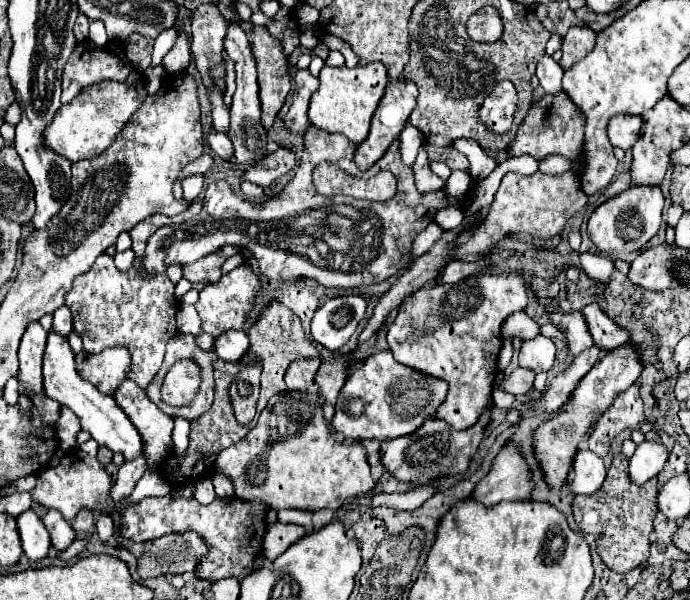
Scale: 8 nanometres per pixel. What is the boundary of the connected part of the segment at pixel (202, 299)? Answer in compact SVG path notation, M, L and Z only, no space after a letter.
M241 264L233 272L221 276L219 282L207 284L199 292L199 300L195 304L195 308L203 320L203 332L217 338L227 330L243 330L243 326L247 322L247 314L253 310L255 298L261 292L263 292L263 282L261 282L259 274L255 274L249 264Z

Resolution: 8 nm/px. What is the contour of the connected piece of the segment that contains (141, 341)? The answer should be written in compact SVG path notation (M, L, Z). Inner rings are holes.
M101 254L89 272L75 278L65 300L73 312L73 328L83 338L83 348L91 354L99 354L111 346L129 348L133 358L129 378L141 388L147 388L161 368L167 342L177 332L175 314L179 302L175 298L175 284L169 282L165 274L145 278L137 266L127 272L119 272L113 258L109 254Z

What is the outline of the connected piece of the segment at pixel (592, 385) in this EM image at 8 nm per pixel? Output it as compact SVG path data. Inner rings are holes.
M631 346L615 348L609 356L605 356L601 362L597 362L581 378L581 382L573 390L571 398L559 408L559 412L535 428L535 432L533 432L535 458L543 470L545 484L553 492L559 492L565 486L567 476L573 470L573 460L579 452L579 446L585 444L589 430L593 430L593 422L597 422L597 418L601 418L601 414L605 414L605 410L609 410L613 398L617 398L619 392L627 390L639 378L641 370L643 370L641 360Z

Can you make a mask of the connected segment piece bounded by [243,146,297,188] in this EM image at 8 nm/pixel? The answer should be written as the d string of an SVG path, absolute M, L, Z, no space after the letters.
M279 146L275 152L271 152L267 158L263 158L259 164L253 164L243 180L255 182L263 188L267 188L271 182L275 182L277 178L289 174L295 168L297 160L295 160L295 152L291 148L283 148Z

